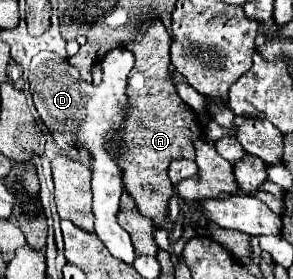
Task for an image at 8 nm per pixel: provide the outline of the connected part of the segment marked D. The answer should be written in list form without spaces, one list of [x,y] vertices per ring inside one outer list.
[[[113,49],[100,62],[103,77],[99,85],[83,81],[79,69],[73,67],[67,59],[49,59],[41,63],[31,63],[29,85],[33,103],[39,111],[39,117],[53,135],[53,143],[67,151],[67,147],[77,147],[89,151],[93,157],[93,213],[95,213],[95,233],[109,249],[109,253],[125,263],[133,263],[135,251],[131,245],[129,233],[117,223],[119,197],[123,193],[123,171],[119,167],[119,149],[121,131],[127,117],[127,75],[133,69],[133,54],[127,49]]]

